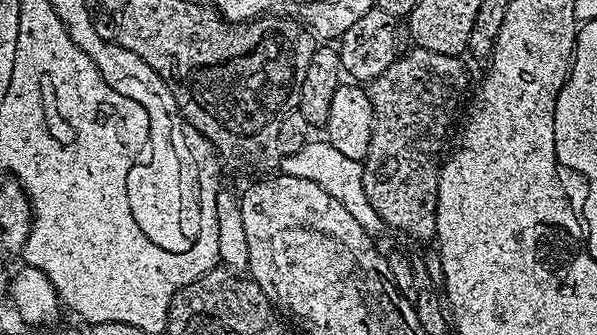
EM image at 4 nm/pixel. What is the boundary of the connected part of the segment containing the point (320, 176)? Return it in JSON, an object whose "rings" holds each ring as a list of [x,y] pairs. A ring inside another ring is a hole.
{"rings":[[[311,141],[304,145],[304,149],[300,149],[300,153],[281,156],[281,170],[287,175],[304,177],[304,181],[316,181],[320,189],[328,189],[328,193],[332,193],[332,197],[336,197],[336,201],[340,201],[340,205],[344,205],[348,213],[352,213],[353,219],[364,229],[364,233],[375,237],[387,234],[385,221],[380,217],[380,213],[376,213],[372,201],[368,201],[368,193],[364,189],[362,163],[340,153],[340,149],[336,149],[328,141],[321,142]]]}

